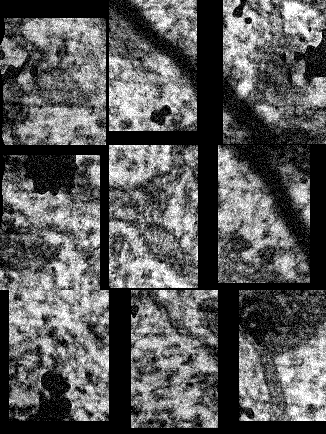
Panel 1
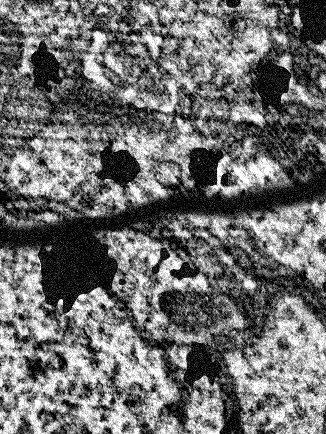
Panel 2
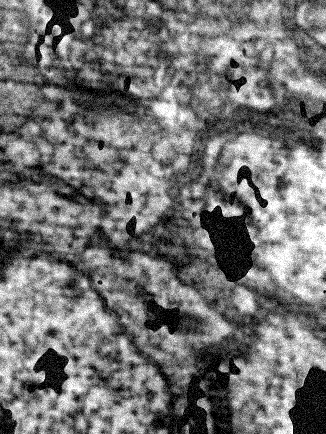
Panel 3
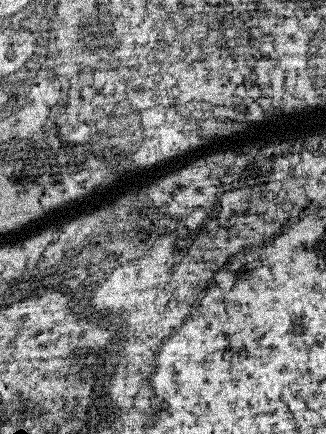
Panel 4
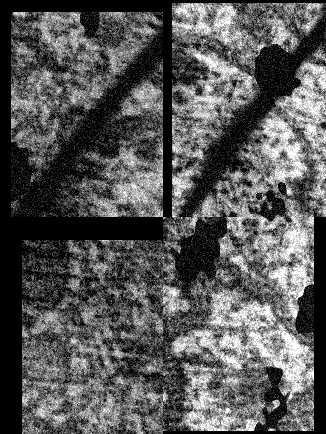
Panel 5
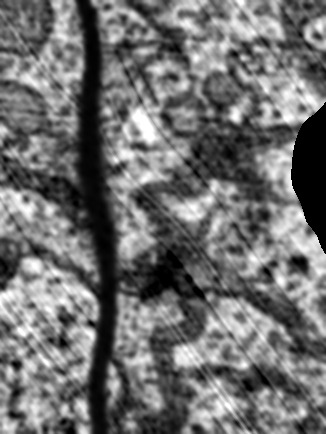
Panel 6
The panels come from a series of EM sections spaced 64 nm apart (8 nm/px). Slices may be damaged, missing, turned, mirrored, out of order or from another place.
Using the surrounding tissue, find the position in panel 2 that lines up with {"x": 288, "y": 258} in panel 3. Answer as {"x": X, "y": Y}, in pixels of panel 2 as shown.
{"x": 283, "y": 225}

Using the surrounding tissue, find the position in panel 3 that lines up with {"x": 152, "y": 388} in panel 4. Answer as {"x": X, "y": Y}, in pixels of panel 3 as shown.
{"x": 166, "y": 409}

